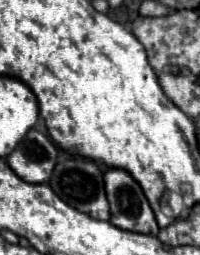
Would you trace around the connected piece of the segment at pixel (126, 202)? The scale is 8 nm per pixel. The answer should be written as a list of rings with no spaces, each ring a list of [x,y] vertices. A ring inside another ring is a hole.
[[[108,168],[104,172],[104,182],[112,210],[110,222],[124,230],[156,236],[158,224],[140,184],[126,170],[118,168]]]

